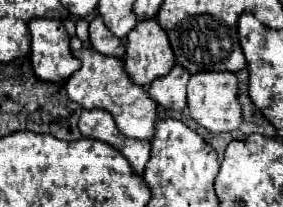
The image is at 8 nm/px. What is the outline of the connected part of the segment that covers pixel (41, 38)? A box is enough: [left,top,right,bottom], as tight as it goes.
[29,18,81,82]

